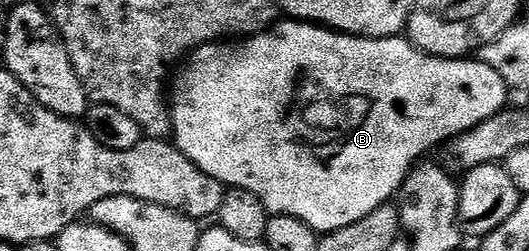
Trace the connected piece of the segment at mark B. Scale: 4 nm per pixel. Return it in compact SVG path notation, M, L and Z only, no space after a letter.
M280 20L260 34L244 36L239 40L208 42L187 55L184 64L184 71L175 75L176 83L174 78L170 86L170 113L176 149L181 150L202 172L223 182L225 187L254 192L254 196L258 196L258 200L266 204L269 215L285 214L301 218L311 230L321 235L334 232L338 228L346 228L346 224L354 224L362 220L362 216L370 216L374 208L391 203L397 197L400 186L412 171L412 167L427 155L424 154L427 150L434 149L439 142L451 143L459 134L473 130L475 126L490 120L509 105L510 87L504 83L498 72L494 72L494 68L490 68L490 64L468 56L433 58L404 36L362 38L358 34L342 34L339 30L329 30L327 26L315 22Z

